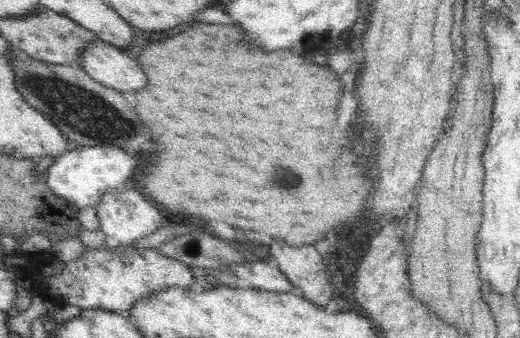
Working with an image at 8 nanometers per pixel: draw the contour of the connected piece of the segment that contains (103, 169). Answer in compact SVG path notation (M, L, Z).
M93 146L93 148L71 148L60 154L50 166L47 174L49 189L59 197L65 198L76 207L96 206L101 195L115 190L124 191L127 182L133 186L131 178L137 174L137 166L141 166L141 158L127 156L123 150L113 146Z

